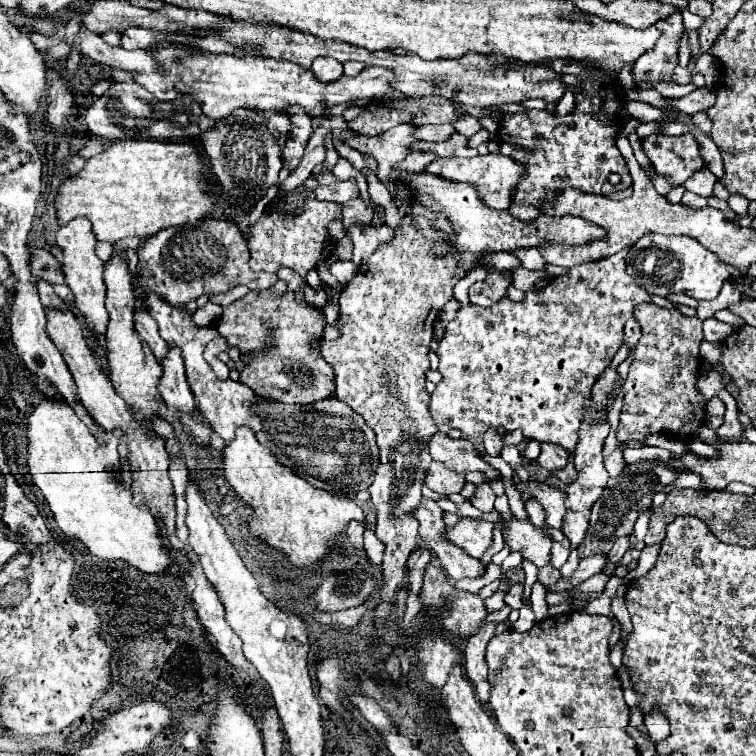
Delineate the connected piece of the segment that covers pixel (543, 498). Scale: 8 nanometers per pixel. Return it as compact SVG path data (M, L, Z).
M527 481L527 483L519 483L515 485L515 489L519 493L527 493L531 499L539 501L543 511L545 511L545 521L549 527L561 529L563 525L563 515L565 515L565 493L559 487L551 487L547 483L539 483L539 481Z

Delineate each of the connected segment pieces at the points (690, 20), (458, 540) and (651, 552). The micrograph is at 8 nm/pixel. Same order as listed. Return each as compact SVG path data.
M687 9L682 11L682 17L685 30L697 30L705 21L704 18L691 13Z
M459 519L457 525L445 529L443 537L453 545L463 547L467 555L479 559L491 545L491 521Z
M655 544L651 546L646 546L643 551L641 551L641 557L637 559L637 567L633 569L633 571L629 571L627 573L627 583L629 581L633 581L633 579L637 579L637 577L641 577L641 575L645 575L653 565L658 557L660 545Z

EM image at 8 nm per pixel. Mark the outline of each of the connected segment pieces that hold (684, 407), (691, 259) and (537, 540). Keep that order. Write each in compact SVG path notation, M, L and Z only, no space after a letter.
M655 303L636 306L633 316L641 327L641 339L633 349L629 377L623 387L625 399L617 441L643 439L651 433L665 433L675 441L691 443L695 429L705 423L705 399L695 389L699 377L699 345L703 341L701 321L685 317L675 309L661 309Z
M649 233L631 247L627 255L627 273L651 295L681 291L695 299L715 299L721 291L721 285L731 279L733 267L721 263L711 251L703 249L703 245L691 237L665 237Z
M503 517L495 523L501 527L503 539L509 545L511 551L523 553L523 559L535 563L537 567L549 565L549 553L551 553L551 539L543 535L539 529L531 527L529 521L521 521L511 517L505 521Z

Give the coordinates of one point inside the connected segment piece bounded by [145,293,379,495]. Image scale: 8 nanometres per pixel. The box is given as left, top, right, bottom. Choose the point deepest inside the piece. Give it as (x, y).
(327, 443)

